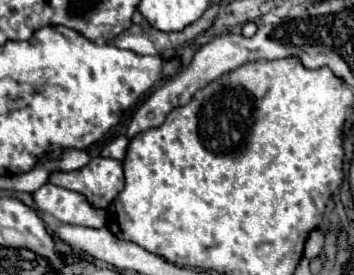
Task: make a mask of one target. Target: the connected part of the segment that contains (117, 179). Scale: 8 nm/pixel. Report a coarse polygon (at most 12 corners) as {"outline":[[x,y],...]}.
{"outline":[[117,159],[53,171],[49,183],[105,209],[125,185]]}

